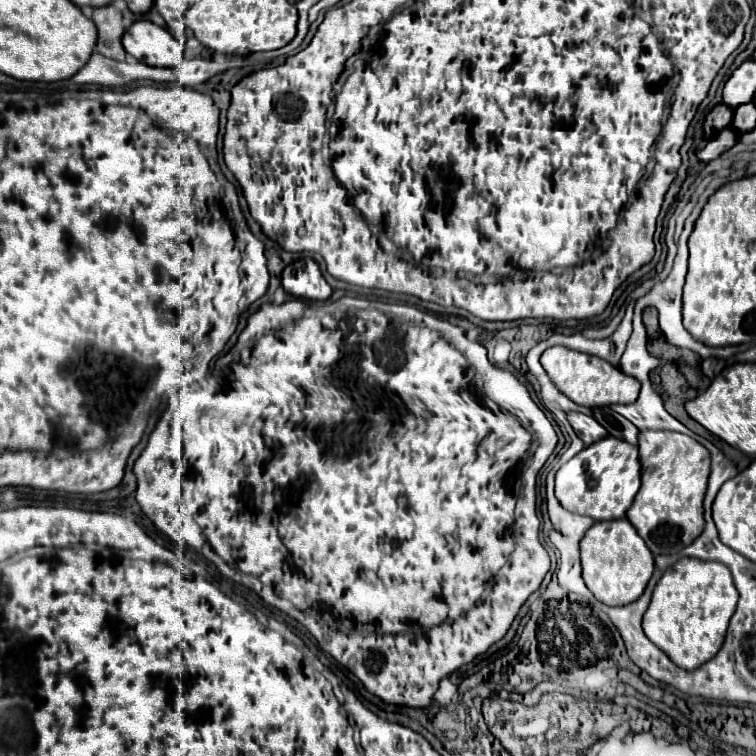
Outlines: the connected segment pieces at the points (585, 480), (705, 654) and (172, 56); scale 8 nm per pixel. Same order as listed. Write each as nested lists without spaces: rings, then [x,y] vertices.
[[[606,436],[580,450],[556,472],[556,498],[570,512],[590,516],[594,520],[624,518],[640,490],[640,474],[638,448],[614,436]]]
[[[682,558],[670,566],[656,582],[650,606],[642,618],[644,634],[684,670],[696,670],[712,660],[722,648],[728,622],[736,610],[738,592],[730,580],[730,570],[718,562]]]
[[[148,20],[134,22],[122,36],[124,50],[138,62],[158,68],[176,68],[182,62],[182,44],[166,30]]]

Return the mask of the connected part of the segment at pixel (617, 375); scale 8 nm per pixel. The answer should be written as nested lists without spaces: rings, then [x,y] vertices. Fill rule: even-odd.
[[[552,346],[548,348],[540,358],[542,368],[550,376],[550,380],[556,384],[558,390],[562,390],[570,400],[574,400],[580,406],[612,406],[612,404],[630,404],[638,398],[640,382],[634,376],[624,374],[620,368],[612,366],[610,362],[590,356],[584,352],[570,350],[566,346]]]

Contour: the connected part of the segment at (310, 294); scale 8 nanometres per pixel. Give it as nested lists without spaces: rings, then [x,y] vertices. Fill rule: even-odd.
[[[300,258],[284,268],[282,286],[290,296],[306,300],[328,300],[332,288],[322,278],[318,264],[312,258]]]

